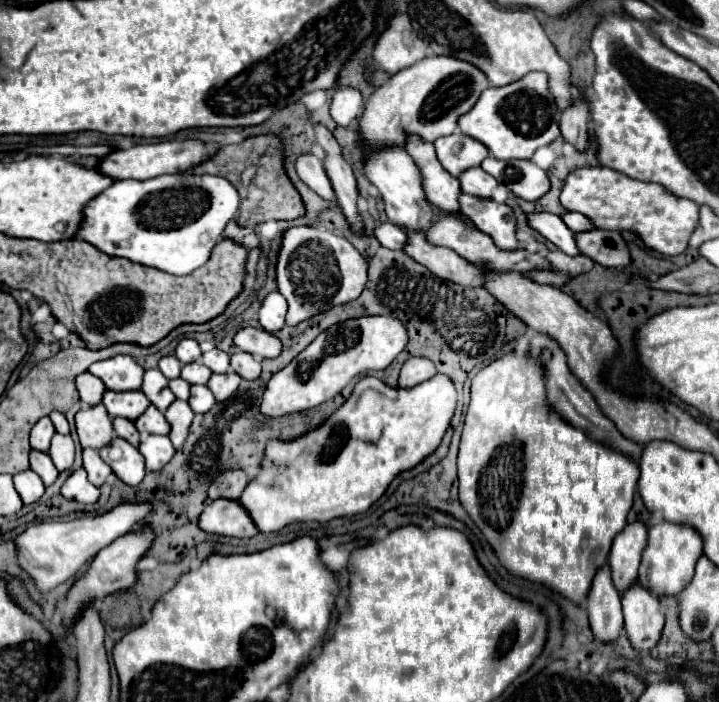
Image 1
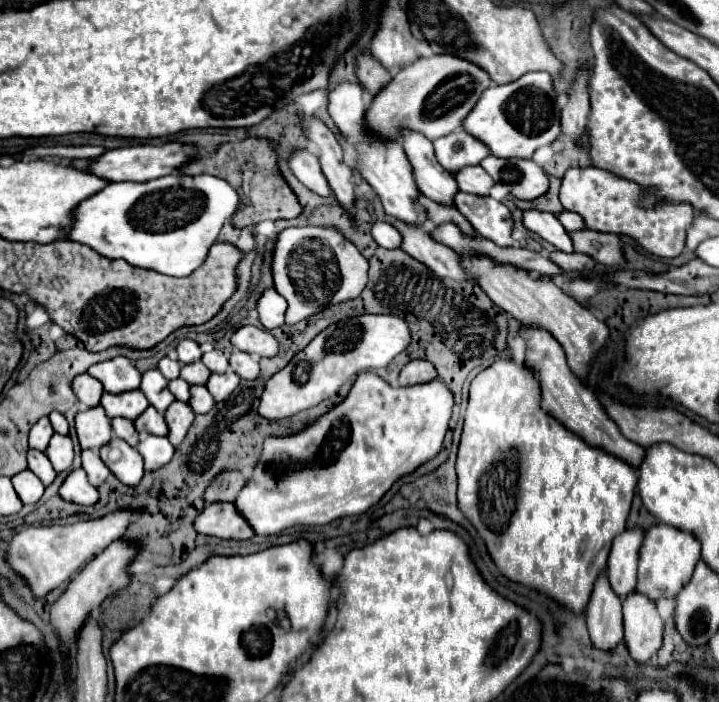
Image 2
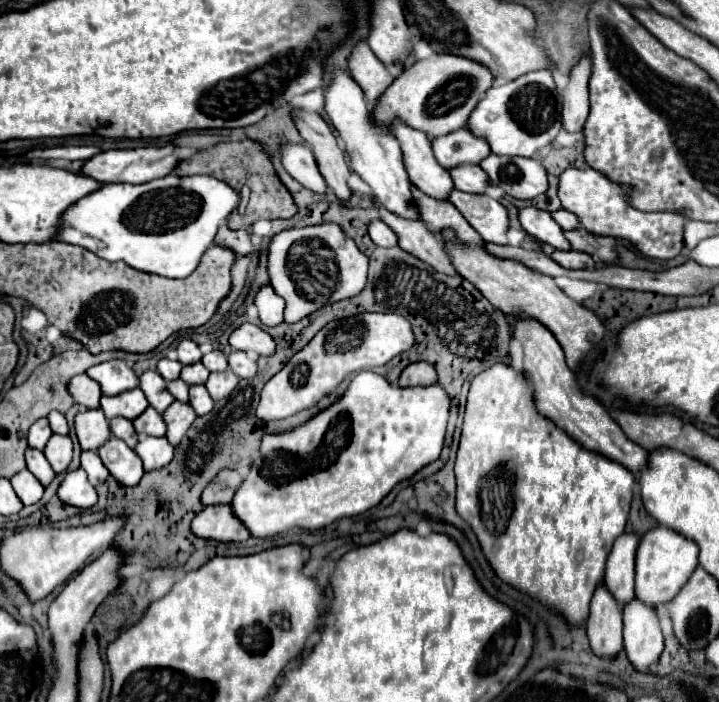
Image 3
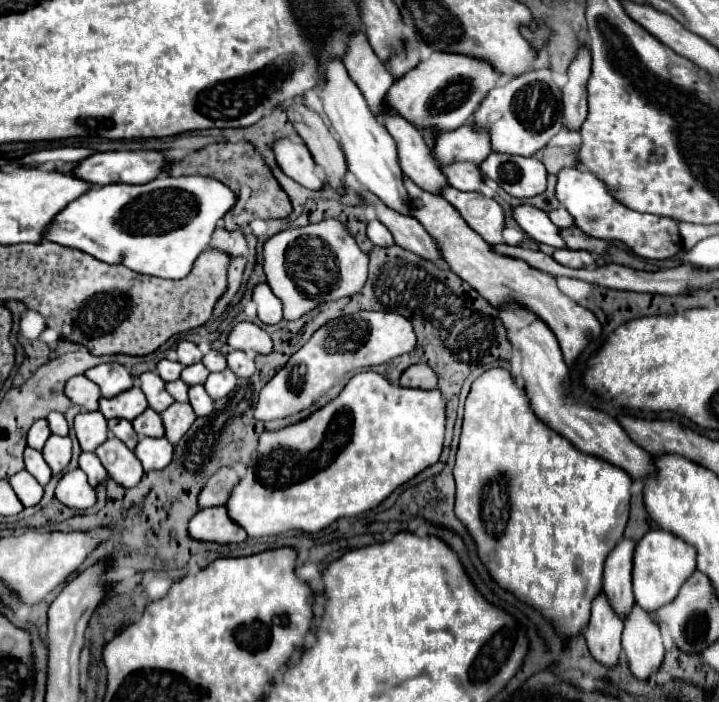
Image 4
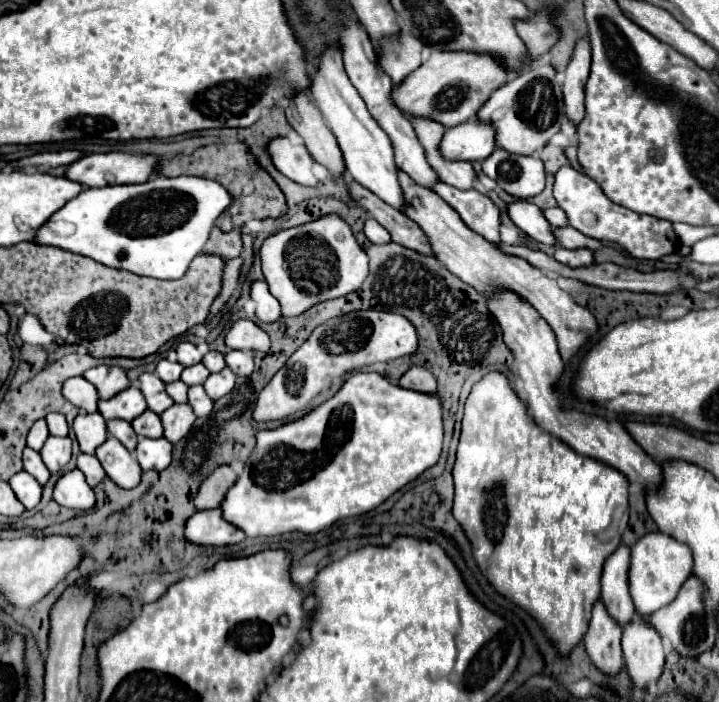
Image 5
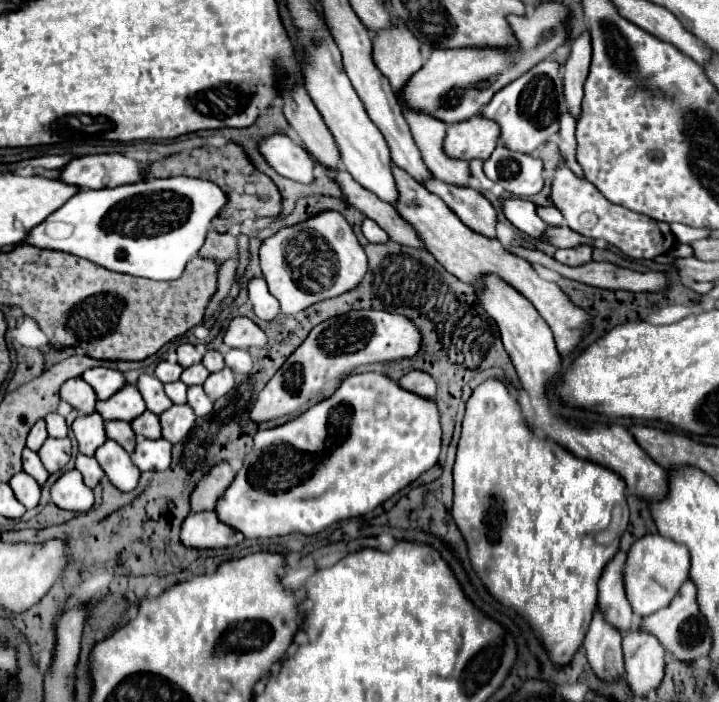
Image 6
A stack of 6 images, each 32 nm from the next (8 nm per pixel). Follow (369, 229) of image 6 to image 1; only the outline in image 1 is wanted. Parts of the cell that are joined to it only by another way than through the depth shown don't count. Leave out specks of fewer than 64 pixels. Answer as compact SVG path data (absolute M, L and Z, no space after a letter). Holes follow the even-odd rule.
M384 222L374 230L376 238L380 240L382 246L390 248L390 250L404 250L404 244L408 244L408 236L400 226L394 226L392 222Z

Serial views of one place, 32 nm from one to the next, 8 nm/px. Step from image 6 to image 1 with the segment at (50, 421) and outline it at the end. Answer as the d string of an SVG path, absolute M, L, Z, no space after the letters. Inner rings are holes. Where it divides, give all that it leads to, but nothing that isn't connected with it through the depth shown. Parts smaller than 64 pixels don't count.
M52 412L50 420L52 420L52 424L54 424L54 428L56 428L58 434L70 434L68 420L66 420L66 416L62 412Z

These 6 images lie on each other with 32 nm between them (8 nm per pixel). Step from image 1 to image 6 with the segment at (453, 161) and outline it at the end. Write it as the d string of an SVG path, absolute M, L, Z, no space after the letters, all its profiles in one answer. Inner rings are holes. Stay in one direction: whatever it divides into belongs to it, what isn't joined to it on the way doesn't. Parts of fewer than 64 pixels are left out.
M474 116L470 120L448 126L444 152L458 160L486 160L498 144L500 130L492 120Z

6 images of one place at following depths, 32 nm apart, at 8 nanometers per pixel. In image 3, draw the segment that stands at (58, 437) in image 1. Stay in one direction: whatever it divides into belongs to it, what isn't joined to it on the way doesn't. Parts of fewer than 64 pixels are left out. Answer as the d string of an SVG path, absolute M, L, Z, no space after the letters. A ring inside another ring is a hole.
M54 434L44 448L44 456L52 464L54 472L64 472L68 468L68 464L72 462L72 440L70 440L70 436Z

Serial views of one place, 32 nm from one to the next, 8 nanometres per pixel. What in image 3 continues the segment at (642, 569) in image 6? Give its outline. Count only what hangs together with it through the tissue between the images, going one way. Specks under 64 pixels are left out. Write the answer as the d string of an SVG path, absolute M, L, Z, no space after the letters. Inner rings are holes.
M656 526L648 530L636 552L636 596L652 606L672 600L698 566L698 552L700 550L692 540L672 532L672 528Z

